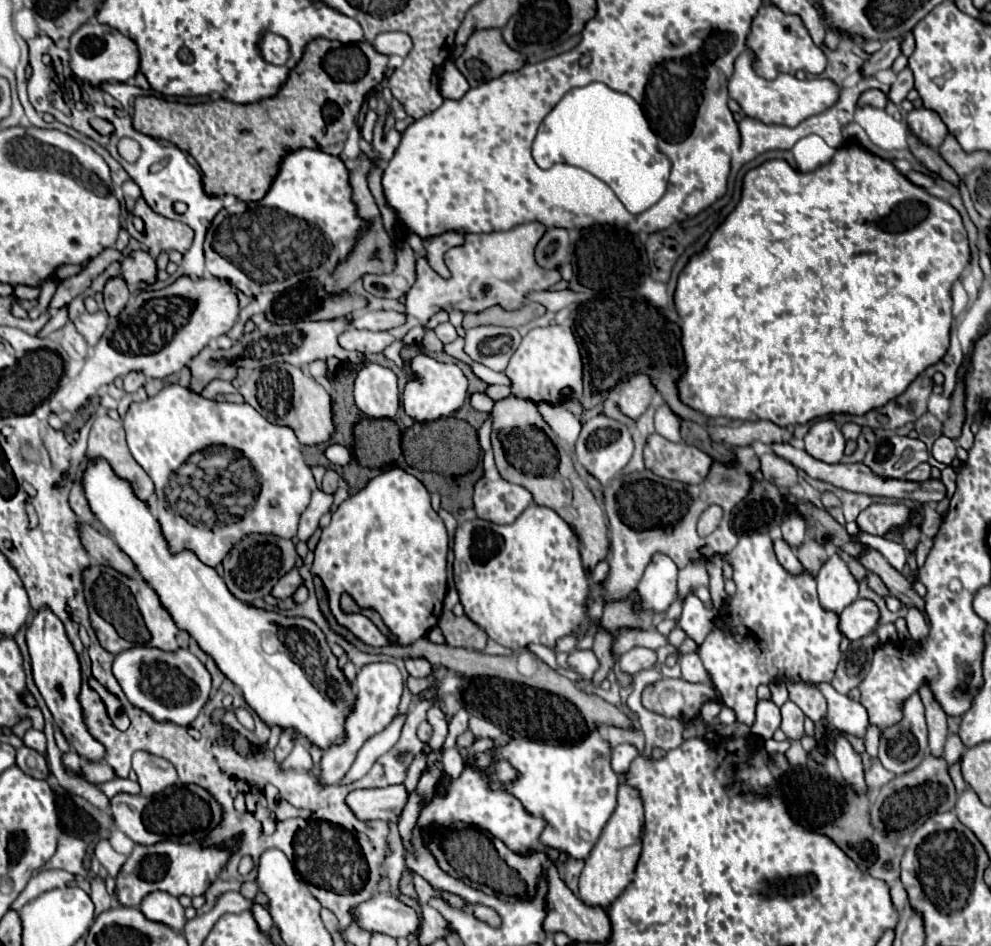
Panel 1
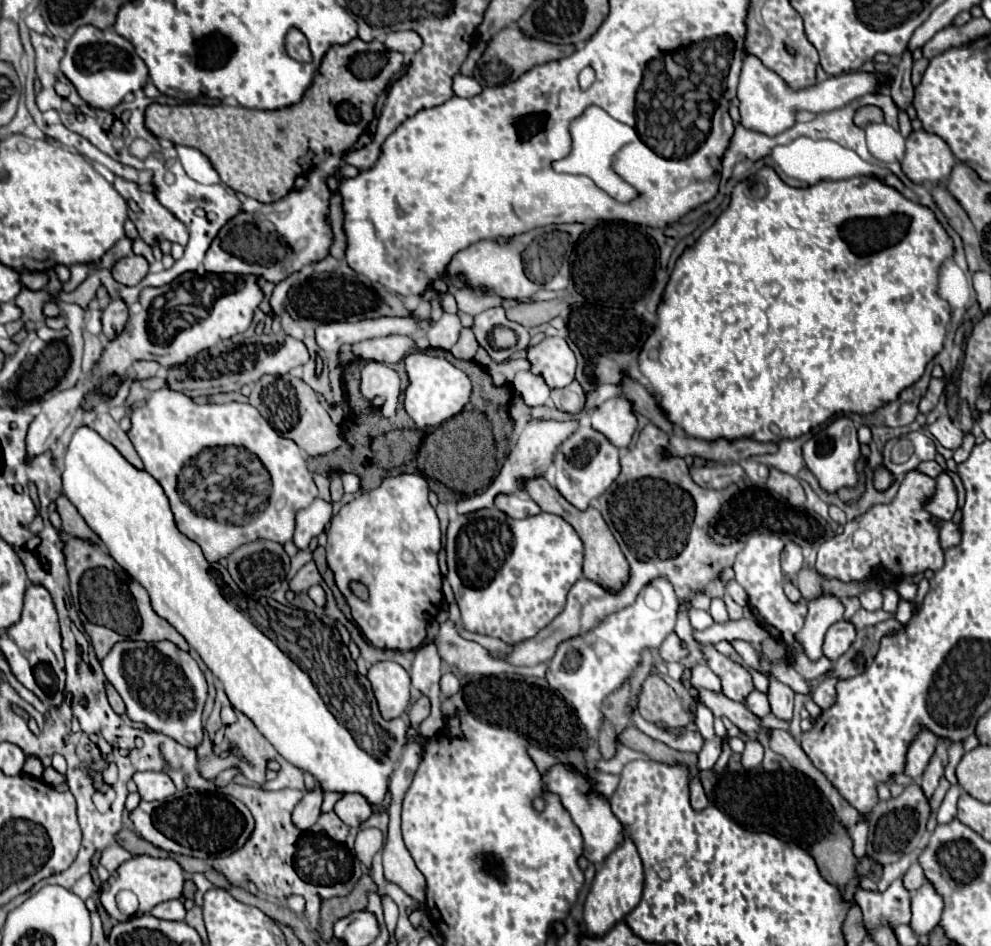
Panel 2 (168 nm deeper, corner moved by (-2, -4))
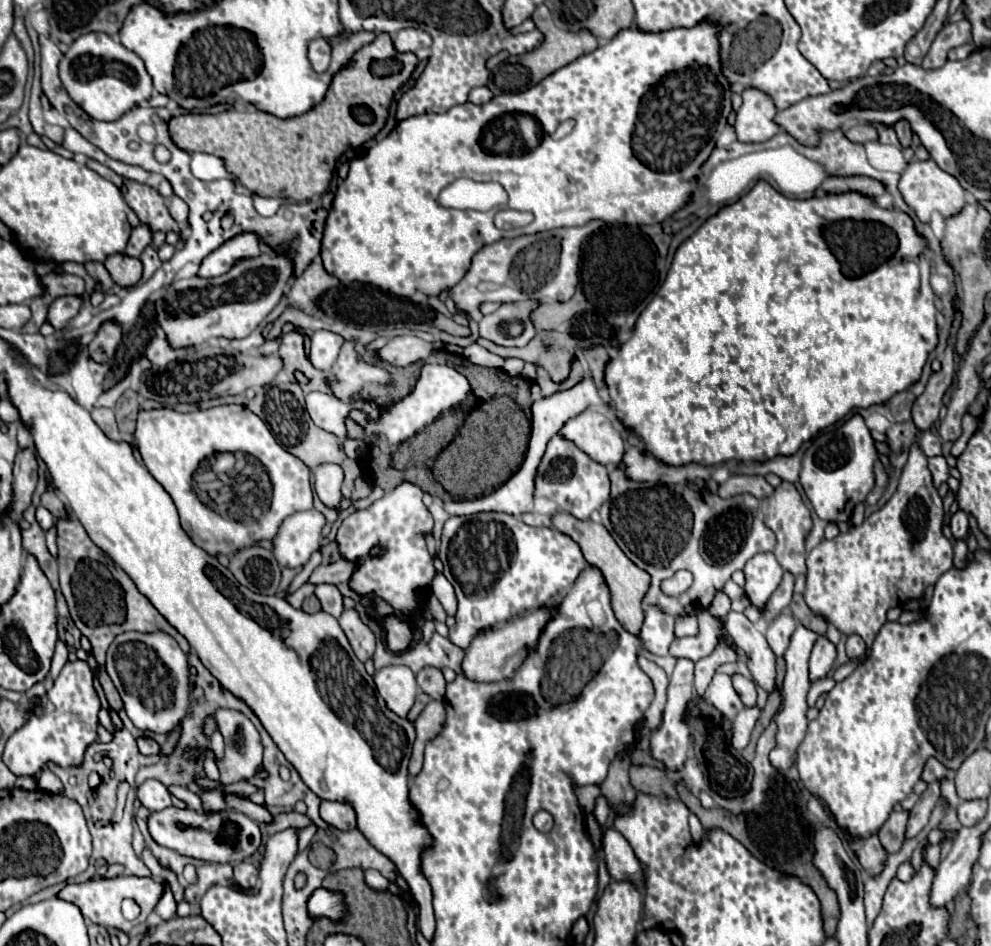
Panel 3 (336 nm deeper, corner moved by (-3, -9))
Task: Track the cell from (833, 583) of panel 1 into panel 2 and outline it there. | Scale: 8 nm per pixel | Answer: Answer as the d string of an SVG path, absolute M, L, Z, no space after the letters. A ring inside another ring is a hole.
M823 592L821 596L809 602L809 612L805 618L805 626L799 632L799 642L803 642L805 654L811 660L823 656L825 632L829 630L829 626L843 620L843 614L845 614L843 602L831 592Z

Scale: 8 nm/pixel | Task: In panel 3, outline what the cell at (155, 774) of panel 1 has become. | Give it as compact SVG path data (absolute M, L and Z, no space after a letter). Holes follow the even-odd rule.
M146 779L138 787L138 799L150 811L162 811L172 805L172 797L170 797L168 789L156 779Z

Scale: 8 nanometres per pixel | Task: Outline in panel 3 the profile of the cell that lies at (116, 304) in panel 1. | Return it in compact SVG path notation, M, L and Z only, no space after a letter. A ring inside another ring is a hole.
M110 321L104 323L104 325L98 329L94 341L88 345L90 357L92 357L94 361L98 361L98 363L108 361L108 357L114 355L114 351L116 351L116 347L118 347L120 339L122 339L120 327L118 327L116 323L110 323Z

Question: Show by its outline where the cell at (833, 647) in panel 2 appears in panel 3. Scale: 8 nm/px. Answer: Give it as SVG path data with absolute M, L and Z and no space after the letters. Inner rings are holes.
M824 637L824 639L818 639L812 647L812 653L810 653L810 661L808 661L808 675L810 675L810 681L818 681L822 677L828 675L828 671L832 669L834 665L834 659L836 659L836 647Z

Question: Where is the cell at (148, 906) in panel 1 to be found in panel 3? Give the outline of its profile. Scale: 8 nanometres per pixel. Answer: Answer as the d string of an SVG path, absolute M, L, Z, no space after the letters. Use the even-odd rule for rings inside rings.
M170 889L164 891L164 895L160 897L158 905L156 905L156 913L162 917L162 919L172 919L176 915L176 901L174 901L174 895Z

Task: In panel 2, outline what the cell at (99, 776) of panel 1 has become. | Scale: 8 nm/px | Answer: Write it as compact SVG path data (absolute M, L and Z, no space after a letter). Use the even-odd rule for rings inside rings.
M43 760L43 764L45 764L45 774L43 774L43 780L47 782L47 784L51 784L51 786L59 786L59 784L63 784L65 782L65 776L63 774L59 774L47 760Z

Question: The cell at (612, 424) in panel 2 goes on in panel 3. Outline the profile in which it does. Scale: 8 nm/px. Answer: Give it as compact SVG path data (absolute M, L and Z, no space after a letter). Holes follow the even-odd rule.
M590 409L568 419L558 435L572 441L590 459L606 467L620 463L624 455L624 443L614 423L608 417Z

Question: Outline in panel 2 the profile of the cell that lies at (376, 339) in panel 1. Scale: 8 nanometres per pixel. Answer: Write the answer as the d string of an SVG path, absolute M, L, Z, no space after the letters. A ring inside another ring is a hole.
M385 336L375 340L363 340L351 346L353 354L363 360L377 360L385 364L399 362L407 350L415 350L415 342L409 336Z

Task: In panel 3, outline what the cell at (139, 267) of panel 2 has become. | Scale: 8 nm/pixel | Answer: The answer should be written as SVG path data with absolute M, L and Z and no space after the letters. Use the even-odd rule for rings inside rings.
M114 253L114 255L106 257L104 267L108 269L108 273L114 279L114 283L120 285L120 287L132 287L142 277L142 263L140 263L140 259L128 257L124 253Z

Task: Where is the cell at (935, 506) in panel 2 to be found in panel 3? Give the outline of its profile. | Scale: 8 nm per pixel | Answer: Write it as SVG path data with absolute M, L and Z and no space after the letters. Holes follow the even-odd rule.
M958 511L956 515L952 515L952 521L950 521L950 529L952 529L952 535L956 539L968 539L968 515L964 511Z

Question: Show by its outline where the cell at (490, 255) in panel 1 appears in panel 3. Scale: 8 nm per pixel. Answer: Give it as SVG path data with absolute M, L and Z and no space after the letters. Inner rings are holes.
M316 331L312 333L310 339L312 339L308 351L310 363L320 371L330 371L332 363L338 357L340 343L344 343L344 339L332 331Z

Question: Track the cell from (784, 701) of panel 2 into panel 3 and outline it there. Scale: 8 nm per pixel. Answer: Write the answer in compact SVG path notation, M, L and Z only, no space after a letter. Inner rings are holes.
M730 611L726 617L726 629L734 639L734 643L746 653L746 663L748 669L752 671L754 681L762 685L766 691L772 691L776 687L776 671L774 671L776 659L760 627L748 621L744 613Z

